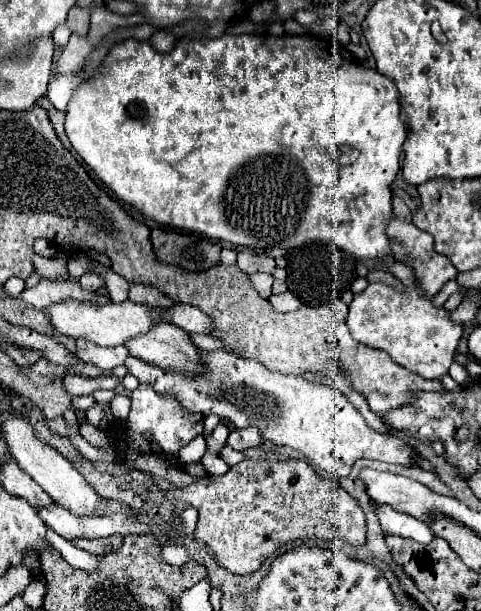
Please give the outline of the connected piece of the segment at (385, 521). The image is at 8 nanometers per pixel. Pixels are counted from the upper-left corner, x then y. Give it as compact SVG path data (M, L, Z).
M376 506L376 516L378 516L380 528L382 528L384 534L410 538L410 540L416 540L420 544L430 544L432 538L434 538L434 534L426 526L426 522L416 520L416 518L412 518L408 514L394 512L394 508Z

